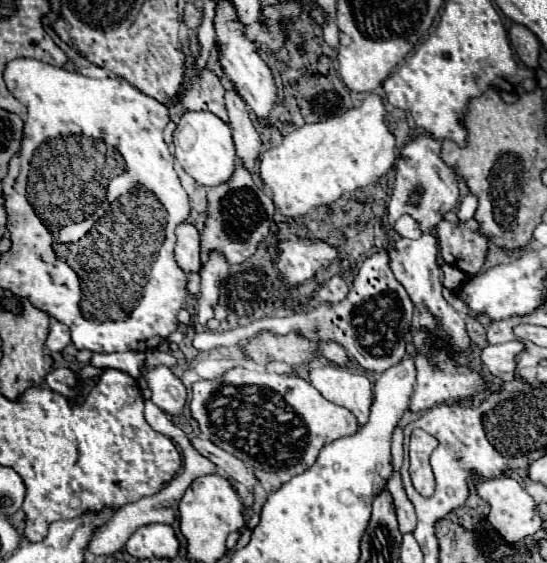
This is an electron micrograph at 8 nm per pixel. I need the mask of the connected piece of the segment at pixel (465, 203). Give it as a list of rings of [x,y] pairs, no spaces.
[[[467,194],[467,196],[461,200],[459,208],[457,208],[457,218],[459,218],[459,222],[471,220],[473,214],[475,214],[475,210],[477,210],[477,198],[471,196],[471,194]]]

